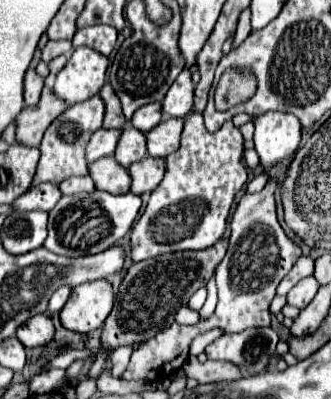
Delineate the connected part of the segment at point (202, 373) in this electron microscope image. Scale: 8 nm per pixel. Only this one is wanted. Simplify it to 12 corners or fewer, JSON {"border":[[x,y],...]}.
{"border":[[188,359],[188,377],[198,383],[234,381],[242,373],[230,361]]}

